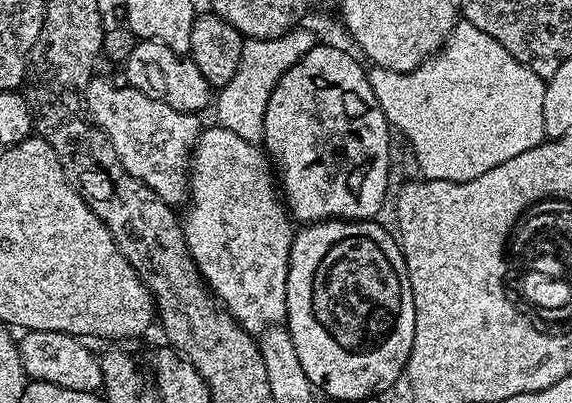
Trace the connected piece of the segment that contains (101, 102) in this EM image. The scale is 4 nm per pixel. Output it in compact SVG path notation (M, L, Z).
M92 80L86 89L86 113L94 125L106 133L116 156L120 156L120 164L124 164L136 180L152 188L152 192L171 208L178 208L181 202L183 205L188 198L190 159L198 135L204 129L203 123L198 123L199 115L168 108L168 104L144 96L144 92L133 86L115 86L110 80L98 81Z

